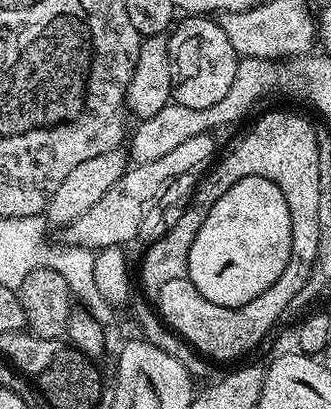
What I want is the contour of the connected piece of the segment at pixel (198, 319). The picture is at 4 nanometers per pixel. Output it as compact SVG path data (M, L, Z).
M186 277L173 279L158 288L157 311L183 340L208 360L229 361L255 348L272 329L277 319L288 312L287 288L281 283L270 285L261 295L239 308L221 307L201 295Z

